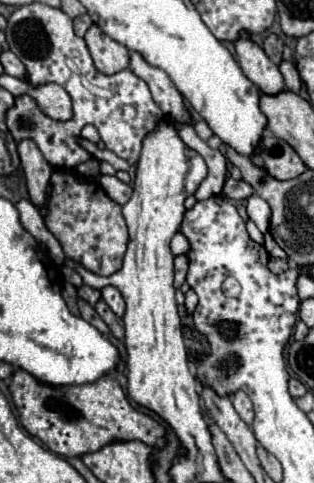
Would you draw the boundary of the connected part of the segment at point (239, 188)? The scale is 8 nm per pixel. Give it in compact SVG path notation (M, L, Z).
M228 178L224 188L222 188L222 196L230 198L230 200L244 200L252 194L254 190L250 188L250 184L246 184L244 180L242 182L236 182L234 178Z

